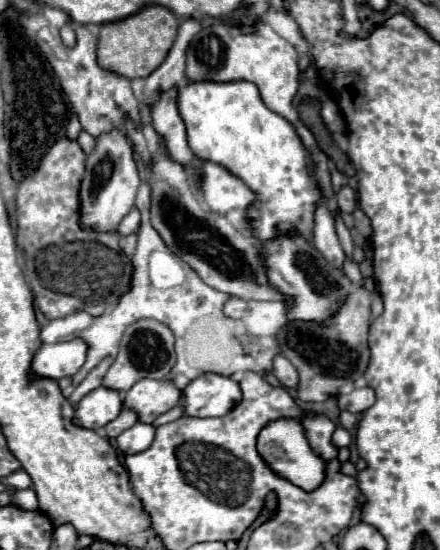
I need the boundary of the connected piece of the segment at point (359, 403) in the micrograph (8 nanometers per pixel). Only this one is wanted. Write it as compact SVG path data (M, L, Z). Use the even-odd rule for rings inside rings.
M369 386L355 388L349 394L341 394L337 400L339 400L339 408L341 410L347 410L347 412L357 414L357 412L363 412L363 410L367 410L367 408L373 406L375 392Z

